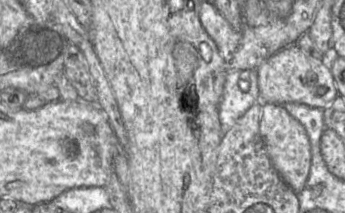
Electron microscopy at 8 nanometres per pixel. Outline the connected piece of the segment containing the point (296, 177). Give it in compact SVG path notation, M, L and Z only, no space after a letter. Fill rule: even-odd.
M265 103L262 106L259 129L274 169L283 182L298 194L306 185L311 167L311 146L304 126L282 105Z

